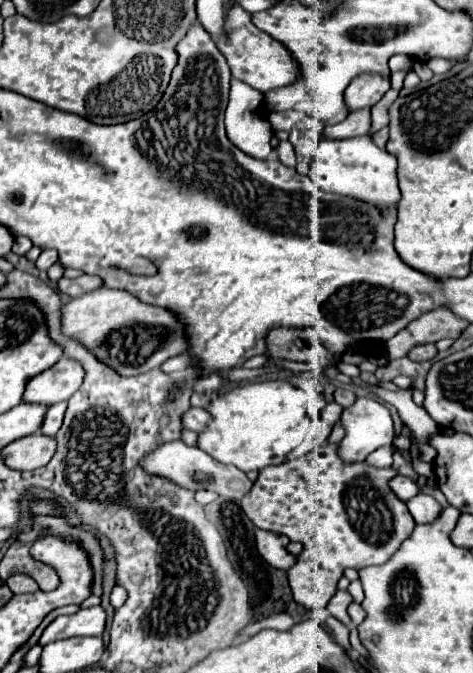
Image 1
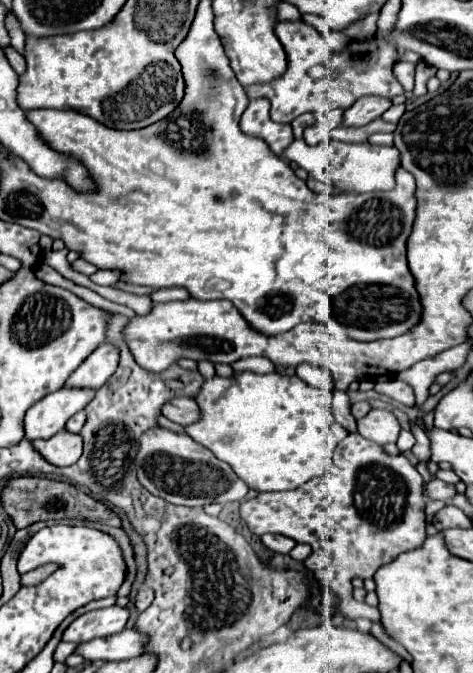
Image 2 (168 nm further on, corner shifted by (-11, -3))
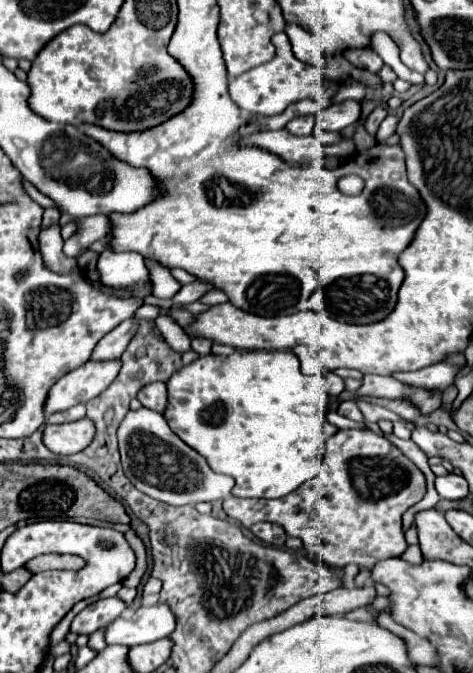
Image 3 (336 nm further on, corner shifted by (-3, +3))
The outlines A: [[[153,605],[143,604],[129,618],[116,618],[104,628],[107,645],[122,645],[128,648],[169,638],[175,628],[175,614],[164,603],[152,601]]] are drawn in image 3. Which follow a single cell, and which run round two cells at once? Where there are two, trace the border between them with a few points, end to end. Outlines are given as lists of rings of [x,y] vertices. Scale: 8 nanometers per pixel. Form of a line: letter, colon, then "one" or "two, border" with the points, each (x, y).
A: one

